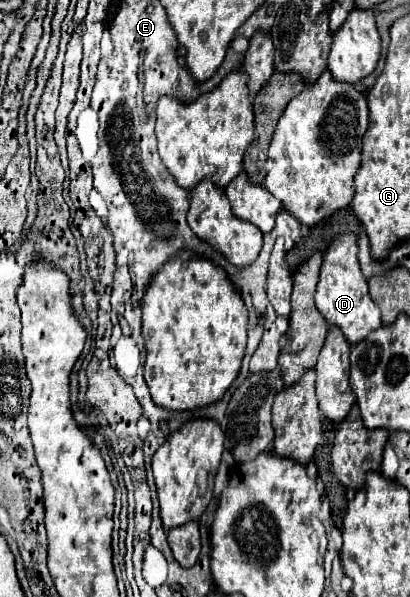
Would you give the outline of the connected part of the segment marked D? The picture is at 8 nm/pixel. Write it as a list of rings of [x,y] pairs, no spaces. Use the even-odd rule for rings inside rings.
[[[341,234],[325,252],[321,276],[315,292],[317,310],[323,314],[329,326],[337,326],[349,344],[363,342],[373,330],[381,326],[379,306],[371,300],[367,290],[367,280],[361,274],[357,260],[357,240],[353,234]]]

